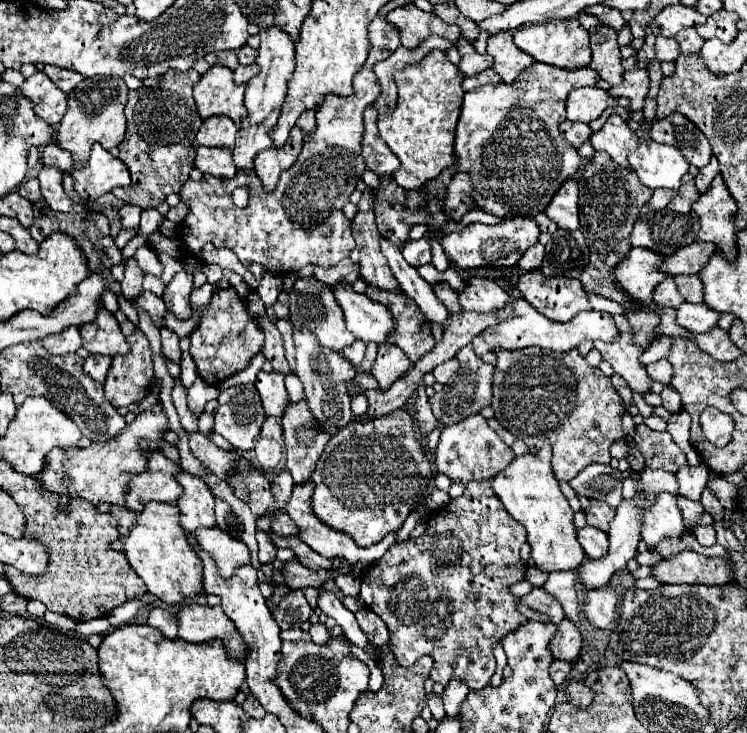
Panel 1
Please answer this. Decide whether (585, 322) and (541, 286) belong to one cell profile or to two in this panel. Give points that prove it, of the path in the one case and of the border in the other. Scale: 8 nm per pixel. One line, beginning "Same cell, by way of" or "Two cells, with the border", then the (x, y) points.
Two cells, with the border (519, 296), (528, 301), (536, 311), (545, 315), (548, 319), (557, 322), (571, 321), (578, 313), (592, 309)

